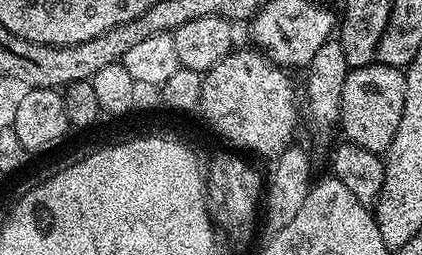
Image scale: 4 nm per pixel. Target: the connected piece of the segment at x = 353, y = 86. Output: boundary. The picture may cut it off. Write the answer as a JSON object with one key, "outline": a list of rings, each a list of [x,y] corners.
{"outline":[[[372,63],[364,67],[351,69],[344,80],[344,92],[340,103],[340,127],[345,141],[356,144],[360,148],[368,148],[368,152],[379,156],[385,155],[392,144],[392,136],[396,136],[396,128],[400,124],[400,116],[404,112],[404,96],[406,95],[406,76],[397,66],[382,66]]]}

